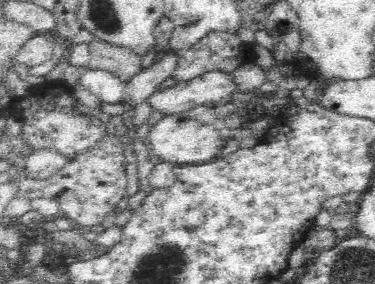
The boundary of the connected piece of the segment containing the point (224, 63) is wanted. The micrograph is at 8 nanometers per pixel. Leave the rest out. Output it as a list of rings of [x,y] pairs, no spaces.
[[[226,31],[206,33],[200,41],[180,53],[173,78],[189,82],[212,70],[232,73],[239,64],[254,61],[254,45]]]

